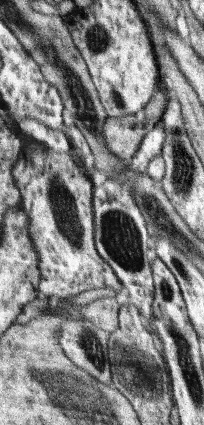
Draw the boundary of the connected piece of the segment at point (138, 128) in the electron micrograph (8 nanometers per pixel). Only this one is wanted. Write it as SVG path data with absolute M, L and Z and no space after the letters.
M139 110L131 116L107 117L103 125L104 138L109 150L120 160L128 161L138 152L146 130L146 115Z

